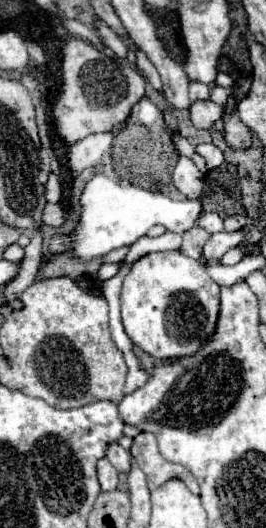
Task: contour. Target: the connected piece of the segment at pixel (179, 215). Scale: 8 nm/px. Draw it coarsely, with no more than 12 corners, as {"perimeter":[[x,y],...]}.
{"perimeter":[[105,174],[87,182],[71,246],[81,260],[135,244],[155,224],[183,234],[199,200],[175,202]]}

